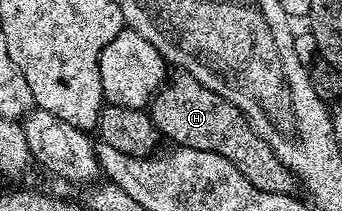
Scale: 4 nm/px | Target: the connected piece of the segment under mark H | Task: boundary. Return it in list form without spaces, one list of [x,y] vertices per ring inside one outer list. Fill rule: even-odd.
[[[183,71],[173,74],[161,85],[150,106],[152,122],[163,138],[168,140],[169,137],[171,144],[181,149],[214,151],[230,159],[230,163],[234,163],[234,167],[238,167],[238,171],[242,171],[242,175],[246,175],[258,191],[292,193],[297,188],[296,178],[284,166],[282,159],[270,151],[268,144],[256,134],[252,124],[242,115],[242,111],[238,111],[238,107],[234,107],[234,103],[202,87],[194,75]]]

